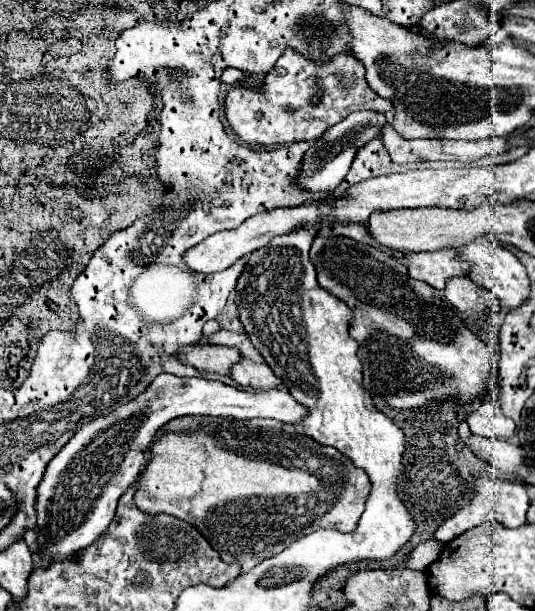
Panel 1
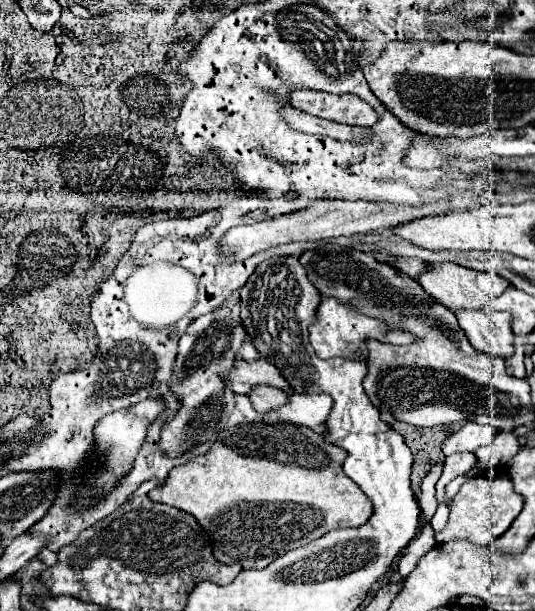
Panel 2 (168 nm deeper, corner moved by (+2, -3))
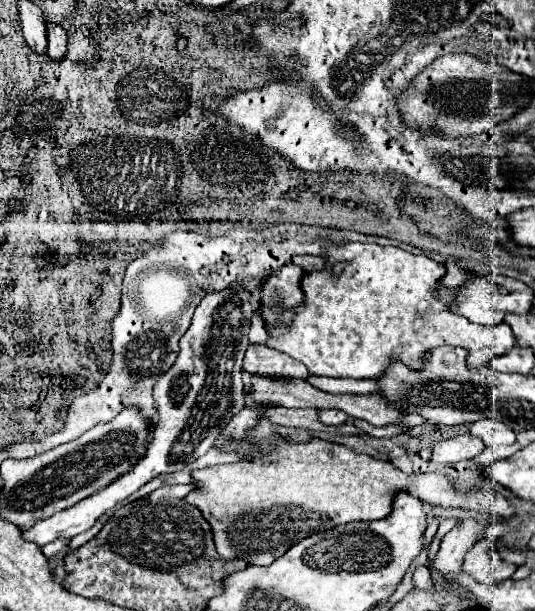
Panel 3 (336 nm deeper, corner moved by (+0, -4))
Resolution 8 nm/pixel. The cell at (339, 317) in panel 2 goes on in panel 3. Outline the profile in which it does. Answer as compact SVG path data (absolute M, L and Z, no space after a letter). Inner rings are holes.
M327 242L325 252L325 270L303 274L303 302L293 308L289 330L285 334L269 334L265 342L265 346L303 362L309 374L379 378L393 360L421 370L425 354L437 346L465 348L469 352L469 368L479 368L515 346L515 336L507 324L477 326L449 310L457 288L439 284L447 272L445 264L423 254L415 256L397 246L365 242ZM337 262L345 264L341 274L333 274Z

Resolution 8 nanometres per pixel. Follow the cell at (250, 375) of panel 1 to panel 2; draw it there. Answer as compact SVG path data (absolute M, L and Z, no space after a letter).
M255 387L255 391L251 391L249 395L255 411L259 413L265 413L265 411L271 411L279 405L283 405L287 401L287 395L285 391L279 391L277 387Z

